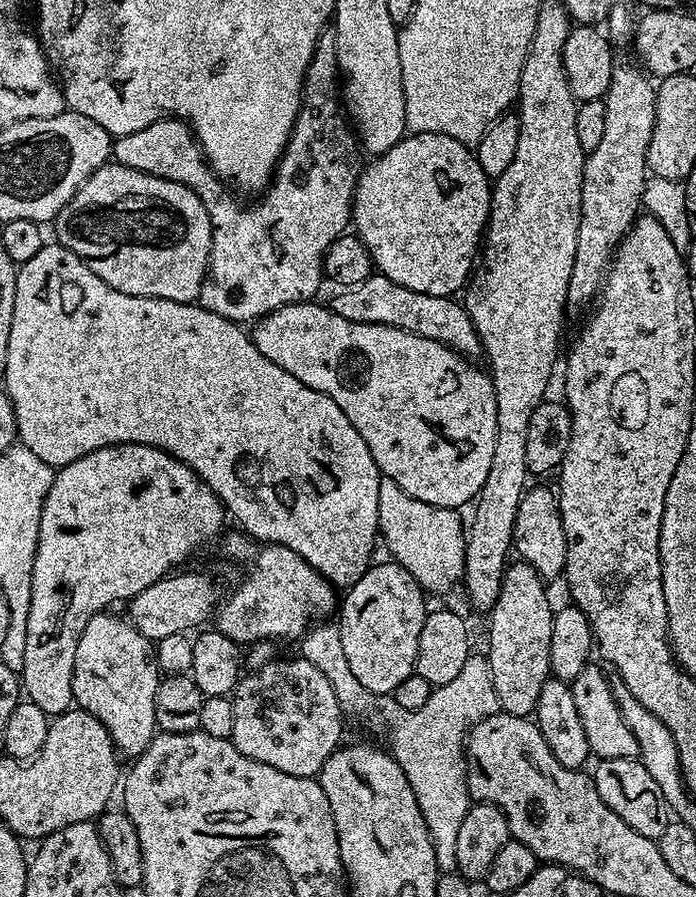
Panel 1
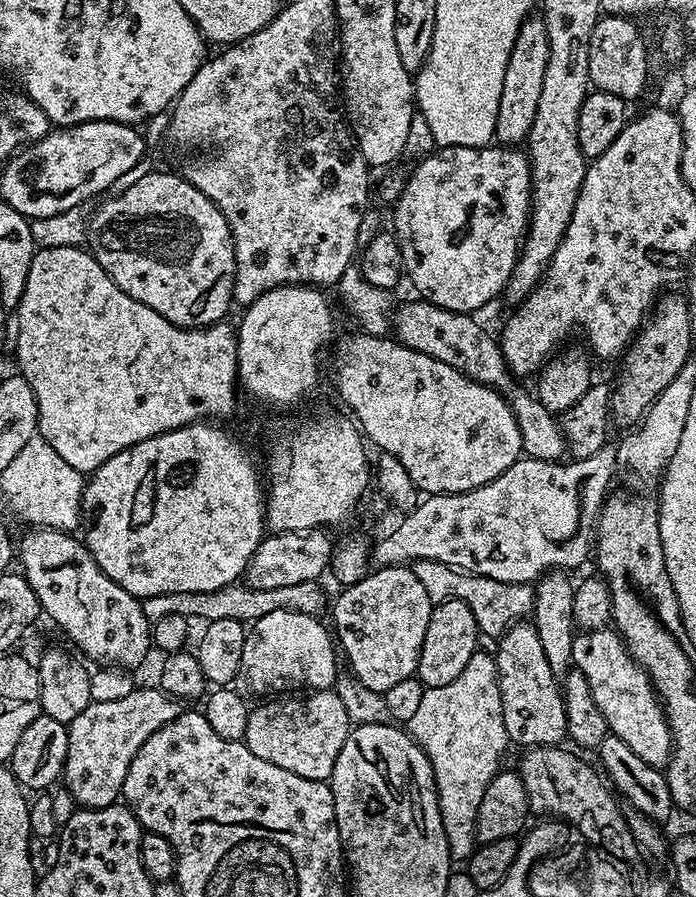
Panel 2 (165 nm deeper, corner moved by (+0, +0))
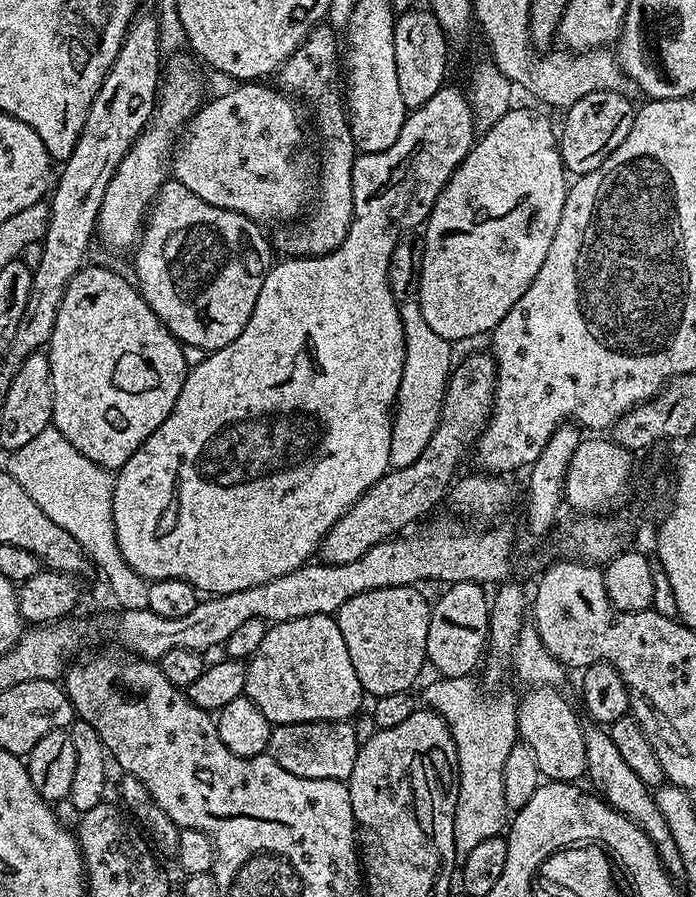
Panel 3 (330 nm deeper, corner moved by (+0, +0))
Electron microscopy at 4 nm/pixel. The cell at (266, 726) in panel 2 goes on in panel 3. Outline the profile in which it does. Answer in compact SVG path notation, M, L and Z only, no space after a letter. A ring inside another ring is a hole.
M349 721L298 722L273 727L267 755L272 756L282 770L298 774L298 778L330 778L346 782L350 778L350 770L354 770L354 758L358 758L360 746Z

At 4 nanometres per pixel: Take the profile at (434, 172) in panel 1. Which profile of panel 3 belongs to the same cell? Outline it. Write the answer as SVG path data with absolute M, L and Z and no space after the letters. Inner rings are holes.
M513 107L494 126L483 129L482 135L473 143L472 149L466 154L466 158L456 167L454 174L438 194L438 202L430 210L427 220L422 225L422 237L424 240L424 253L421 258L421 268L419 272L418 299L422 318L432 324L434 334L446 338L450 342L456 340L468 340L471 336L478 336L481 332L491 333L506 318L510 306L526 294L530 282L542 270L542 262L546 262L546 250L550 250L550 242L554 242L554 230L558 230L558 222L562 218L562 206L566 202L566 194L570 187L569 177L562 158L560 157L560 146L558 143L558 132L552 124L540 112L531 112L528 108Z

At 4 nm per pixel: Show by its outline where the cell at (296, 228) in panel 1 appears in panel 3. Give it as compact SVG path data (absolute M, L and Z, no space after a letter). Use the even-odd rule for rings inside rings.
M321 22L314 30L310 30L310 34L301 42L298 50L294 50L290 58L286 58L286 62L274 76L274 80L277 80L275 83L285 93L295 94L312 107L312 112L320 123L320 160L318 156L314 207L299 222L291 226L277 227L280 229L276 232L276 240L274 236L275 247L279 251L281 248L284 254L292 258L325 256L338 250L338 246L342 246L342 242L348 236L356 210L352 171L358 153L354 138L350 134L346 100L342 95L342 48L341 45L340 48L336 45L336 36L326 25L327 23Z

